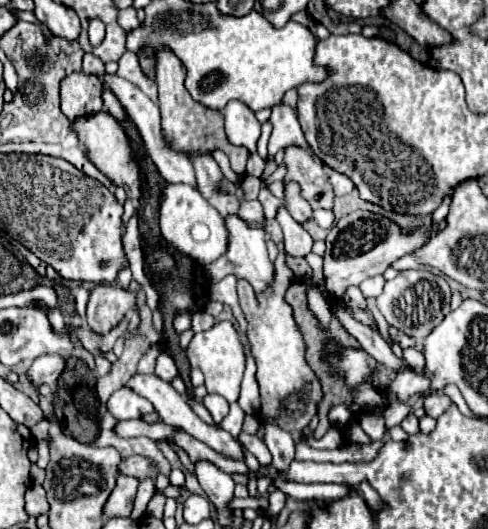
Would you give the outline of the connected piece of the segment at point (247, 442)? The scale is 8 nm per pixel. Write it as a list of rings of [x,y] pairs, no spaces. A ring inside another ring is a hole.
[[[244,431],[238,435],[238,441],[248,449],[248,453],[252,453],[260,461],[260,465],[270,465],[272,455],[266,449],[264,441],[260,441],[256,435],[250,435],[250,433],[244,433]]]

